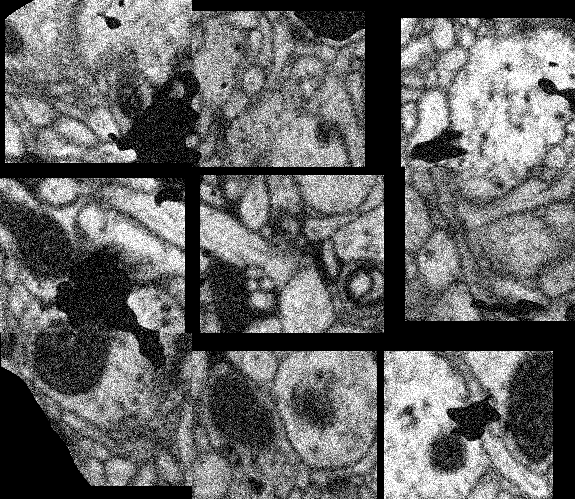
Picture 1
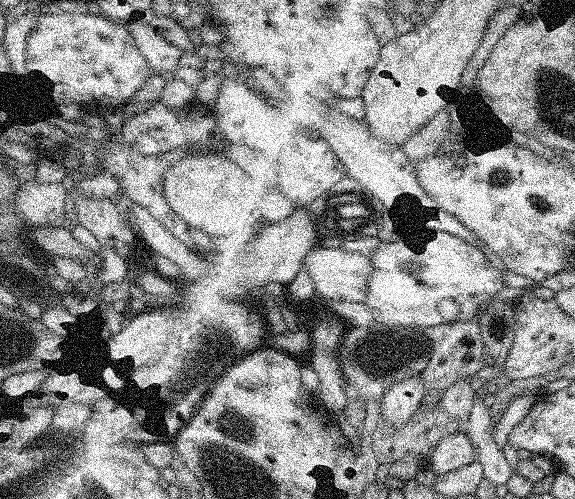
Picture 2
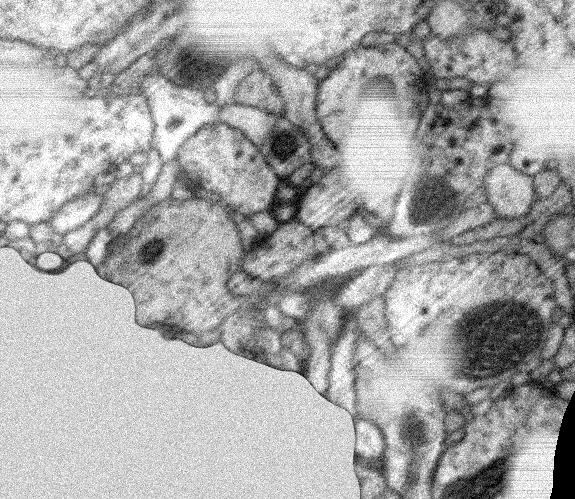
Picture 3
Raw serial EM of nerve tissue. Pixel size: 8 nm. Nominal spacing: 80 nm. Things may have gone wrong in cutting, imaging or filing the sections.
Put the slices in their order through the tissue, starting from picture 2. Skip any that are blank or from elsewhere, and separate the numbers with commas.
2, 1, 3

